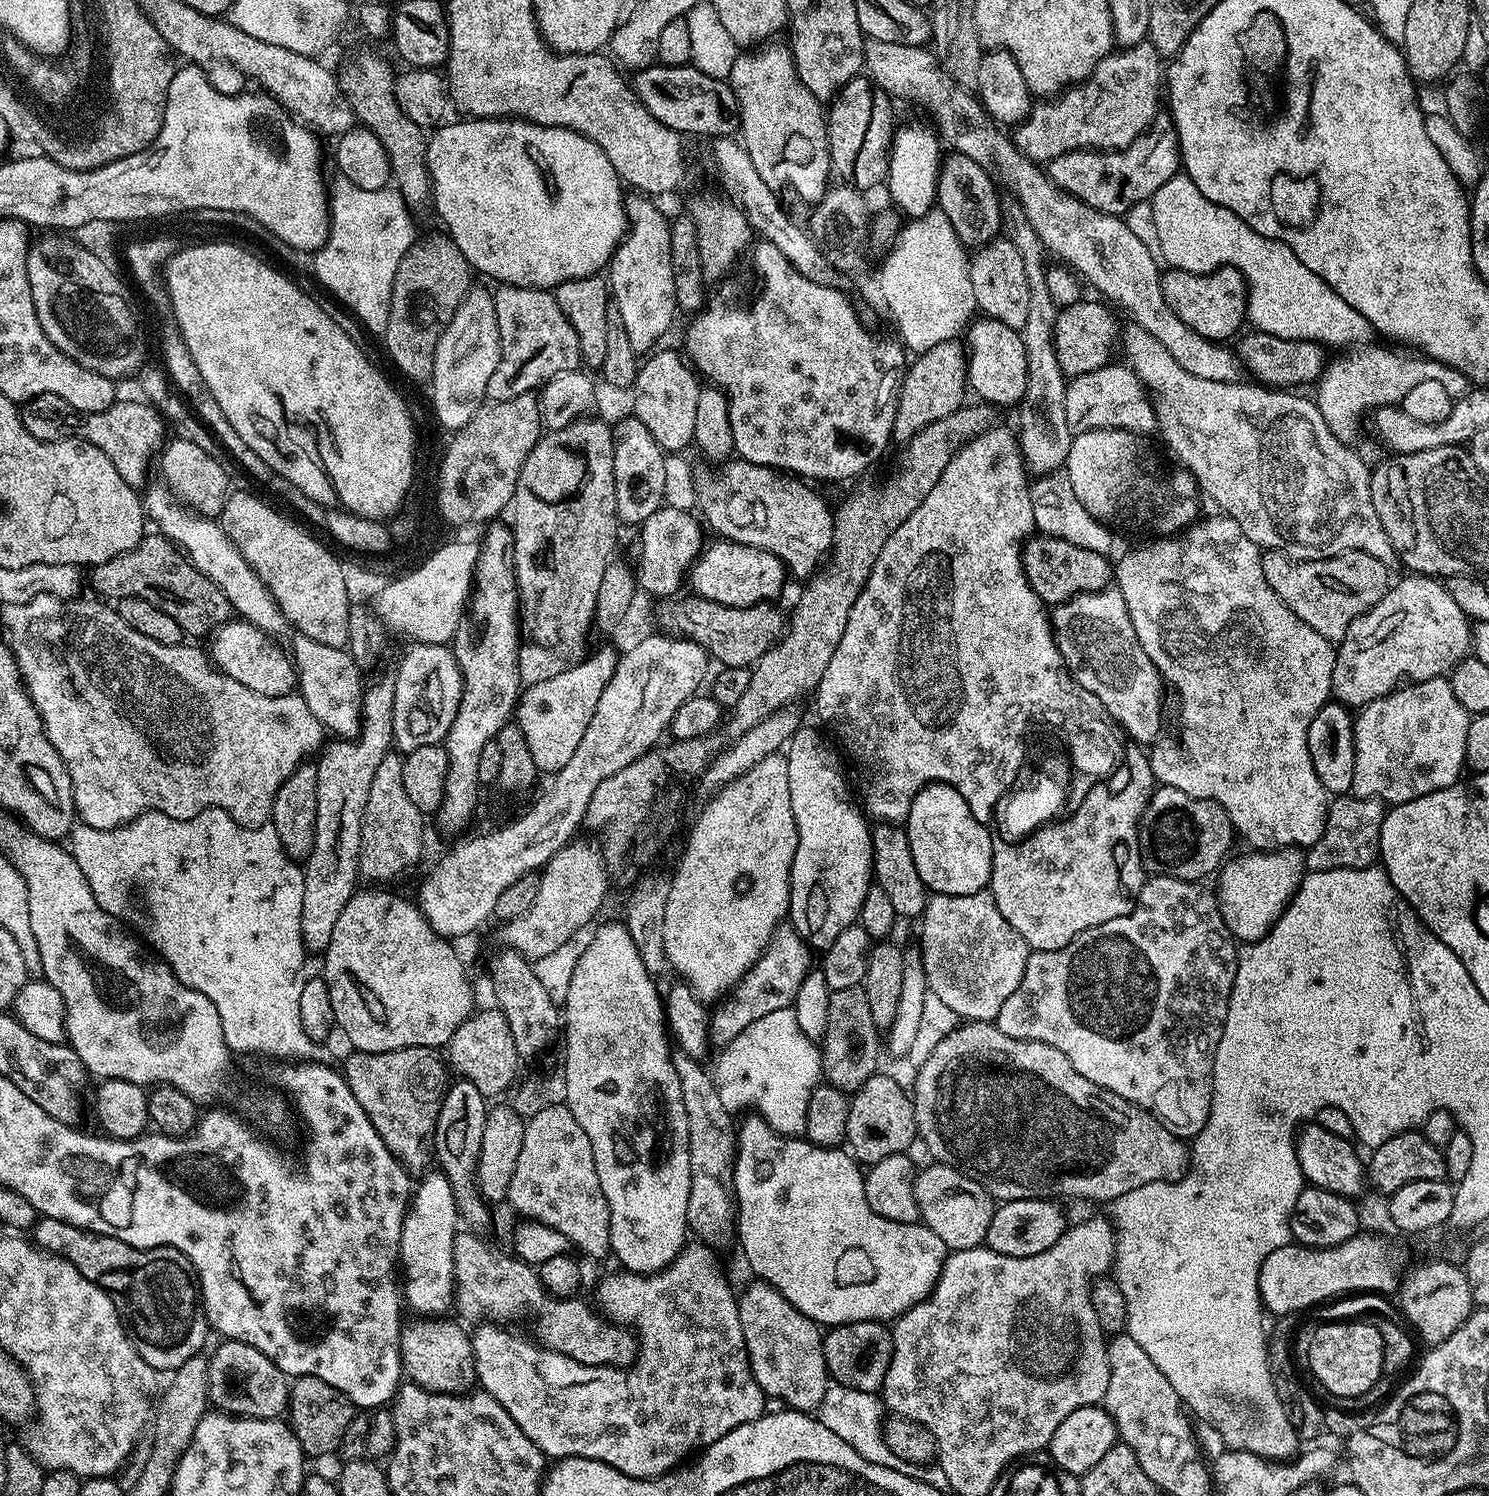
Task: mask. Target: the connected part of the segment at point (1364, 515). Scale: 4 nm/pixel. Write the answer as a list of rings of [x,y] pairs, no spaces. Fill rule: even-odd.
[[[1135,322],[1129,323],[1129,325],[1129,328],[1125,332],[1123,329],[1122,332],[1122,348],[1124,344],[1125,356],[1123,359],[1134,375],[1144,383],[1144,387],[1148,389],[1152,397],[1152,402],[1156,406],[1158,436],[1168,443],[1169,450],[1180,459],[1179,463],[1195,476],[1199,491],[1203,495],[1205,492],[1220,507],[1217,509],[1223,515],[1238,522],[1238,526],[1242,526],[1242,534],[1246,534],[1246,538],[1250,538],[1250,542],[1254,542],[1261,550],[1279,550],[1285,556],[1292,557],[1293,560],[1325,560],[1331,556],[1341,556],[1344,552],[1365,552],[1378,558],[1378,562],[1382,562],[1389,570],[1401,567],[1400,558],[1397,556],[1390,538],[1386,538],[1386,530],[1382,530],[1382,522],[1378,522],[1378,510],[1374,510],[1374,502],[1370,494],[1372,473],[1369,465],[1364,465],[1363,458],[1358,453],[1351,452],[1340,441],[1343,439],[1330,430],[1330,426],[1316,409],[1315,399],[1308,397],[1307,400],[1304,396],[1295,396],[1297,394],[1295,391],[1277,390],[1259,382],[1231,384],[1230,382],[1210,382],[1210,378],[1198,378],[1194,374],[1182,370],[1182,366],[1178,366],[1178,362],[1174,362],[1170,350],[1166,350],[1166,346],[1162,346],[1162,342],[1158,342],[1158,338],[1154,338],[1154,334],[1150,334]]]

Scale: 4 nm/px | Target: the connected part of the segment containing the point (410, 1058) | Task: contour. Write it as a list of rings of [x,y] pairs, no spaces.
[[[403,1048],[393,1052],[357,1052],[342,1061],[342,1075],[350,1086],[354,1098],[358,1098],[358,1106],[366,1110],[366,1118],[378,1130],[378,1138],[386,1142],[390,1154],[402,1161],[409,1173],[420,1174],[433,1163],[433,1140],[438,1122],[439,1110],[443,1104],[450,1077],[444,1073],[445,1061],[439,1060],[437,1053],[431,1048]]]

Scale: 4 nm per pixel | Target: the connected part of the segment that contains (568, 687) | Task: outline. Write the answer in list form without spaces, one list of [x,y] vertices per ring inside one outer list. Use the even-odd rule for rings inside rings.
[[[608,648],[594,652],[579,661],[577,666],[565,667],[554,677],[525,687],[519,693],[514,723],[526,737],[526,747],[530,749],[530,758],[534,758],[537,773],[552,774],[562,770],[562,766],[570,762],[574,750],[578,750],[578,742],[582,742],[582,734],[586,734],[590,718],[594,718],[598,698],[602,698],[602,690],[606,690],[618,659],[617,653]]]

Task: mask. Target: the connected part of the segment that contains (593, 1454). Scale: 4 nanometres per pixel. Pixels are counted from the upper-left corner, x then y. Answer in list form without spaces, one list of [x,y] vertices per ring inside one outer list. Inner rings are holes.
[[[692,1242],[679,1252],[676,1261],[667,1264],[660,1272],[654,1272],[651,1276],[641,1276],[639,1272],[626,1272],[616,1270],[613,1276],[608,1276],[596,1288],[596,1300],[599,1311],[614,1324],[623,1324],[632,1329],[638,1337],[638,1355],[636,1363],[631,1368],[608,1368],[607,1366],[586,1366],[582,1362],[574,1362],[574,1358],[564,1356],[561,1352],[550,1352],[539,1350],[531,1339],[523,1340],[520,1336],[515,1336],[512,1332],[507,1332],[507,1327],[497,1326],[492,1322],[480,1322],[475,1325],[476,1333],[471,1333],[472,1357],[476,1363],[476,1378],[479,1387],[483,1391],[491,1394],[492,1397],[522,1426],[522,1434],[538,1446],[538,1450],[544,1452],[545,1457],[564,1460],[568,1456],[581,1456],[591,1460],[601,1460],[614,1470],[622,1474],[632,1476],[636,1480],[650,1480],[657,1476],[662,1476],[666,1472],[672,1471],[681,1462],[687,1461],[693,1454],[699,1453],[705,1448],[709,1448],[718,1438],[730,1434],[738,1426],[746,1422],[754,1422],[759,1416],[765,1415],[766,1395],[755,1380],[751,1372],[751,1360],[748,1357],[747,1344],[744,1341],[742,1322],[739,1321],[739,1306],[737,1304],[737,1293],[732,1293],[732,1288],[728,1285],[726,1277],[720,1273],[720,1268],[716,1265],[713,1249],[700,1242]]]

